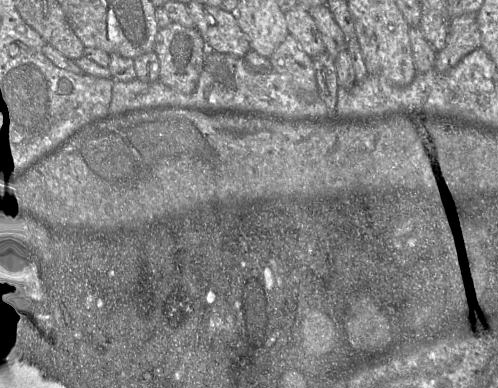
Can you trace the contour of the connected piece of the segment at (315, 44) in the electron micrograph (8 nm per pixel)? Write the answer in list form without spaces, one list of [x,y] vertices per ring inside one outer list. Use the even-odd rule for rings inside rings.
[[[298,3],[293,9],[284,14],[289,33],[299,41],[304,51],[313,57],[325,52],[326,47],[308,10]]]

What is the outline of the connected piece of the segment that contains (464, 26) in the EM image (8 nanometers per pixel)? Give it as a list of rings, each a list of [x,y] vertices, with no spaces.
[[[467,13],[449,18],[445,46],[438,52],[435,70],[447,73],[467,54],[481,47],[481,34],[476,14]]]

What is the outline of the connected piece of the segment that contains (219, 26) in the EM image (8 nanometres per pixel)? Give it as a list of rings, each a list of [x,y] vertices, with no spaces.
[[[197,1],[186,5],[209,49],[236,57],[244,57],[252,50],[249,39],[232,12]]]

